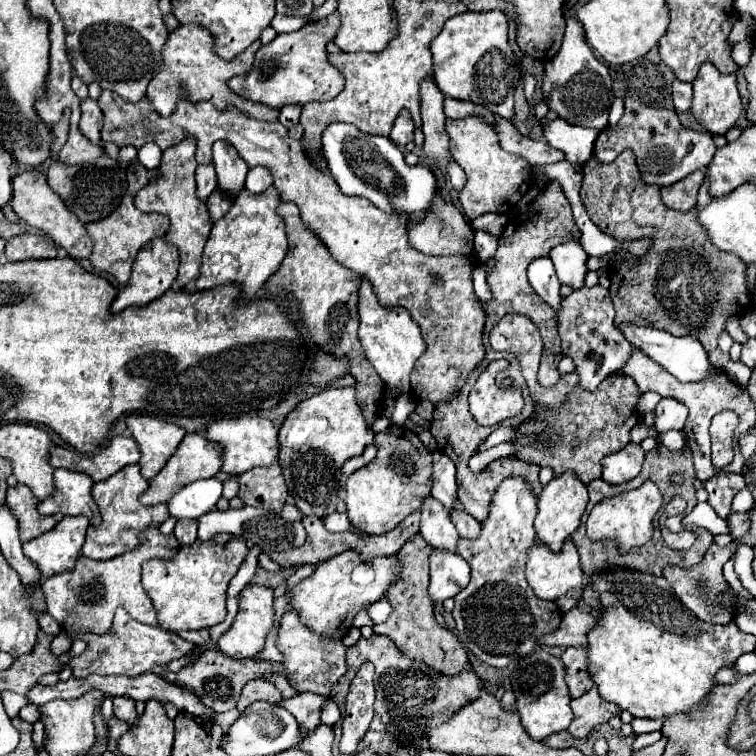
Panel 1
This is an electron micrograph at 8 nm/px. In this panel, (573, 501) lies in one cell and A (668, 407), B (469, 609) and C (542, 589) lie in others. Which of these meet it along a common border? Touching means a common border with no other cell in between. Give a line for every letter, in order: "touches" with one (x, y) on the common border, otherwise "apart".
A: apart
B: touches (534, 520)
C: touches (550, 549)

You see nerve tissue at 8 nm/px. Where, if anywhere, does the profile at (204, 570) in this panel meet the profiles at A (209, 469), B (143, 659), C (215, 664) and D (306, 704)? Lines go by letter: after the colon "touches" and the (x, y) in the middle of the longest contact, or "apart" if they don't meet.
A: apart
B: touches (167, 629)
C: apart
D: apart

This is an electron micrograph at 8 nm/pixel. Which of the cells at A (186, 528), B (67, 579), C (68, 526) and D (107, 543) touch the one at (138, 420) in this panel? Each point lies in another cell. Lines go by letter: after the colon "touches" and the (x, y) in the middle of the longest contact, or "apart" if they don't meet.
A: apart
B: apart
C: apart
D: touches (141, 473)

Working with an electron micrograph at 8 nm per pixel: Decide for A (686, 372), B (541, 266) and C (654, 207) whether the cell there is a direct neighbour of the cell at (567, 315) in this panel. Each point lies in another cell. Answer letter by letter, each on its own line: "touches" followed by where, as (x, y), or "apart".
A: touches (627, 339)
B: touches (560, 305)
C: touches (613, 308)

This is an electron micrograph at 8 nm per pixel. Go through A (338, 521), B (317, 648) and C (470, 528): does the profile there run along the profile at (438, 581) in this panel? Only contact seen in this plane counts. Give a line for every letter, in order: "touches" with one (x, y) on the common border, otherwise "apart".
A: apart
B: apart
C: apart

